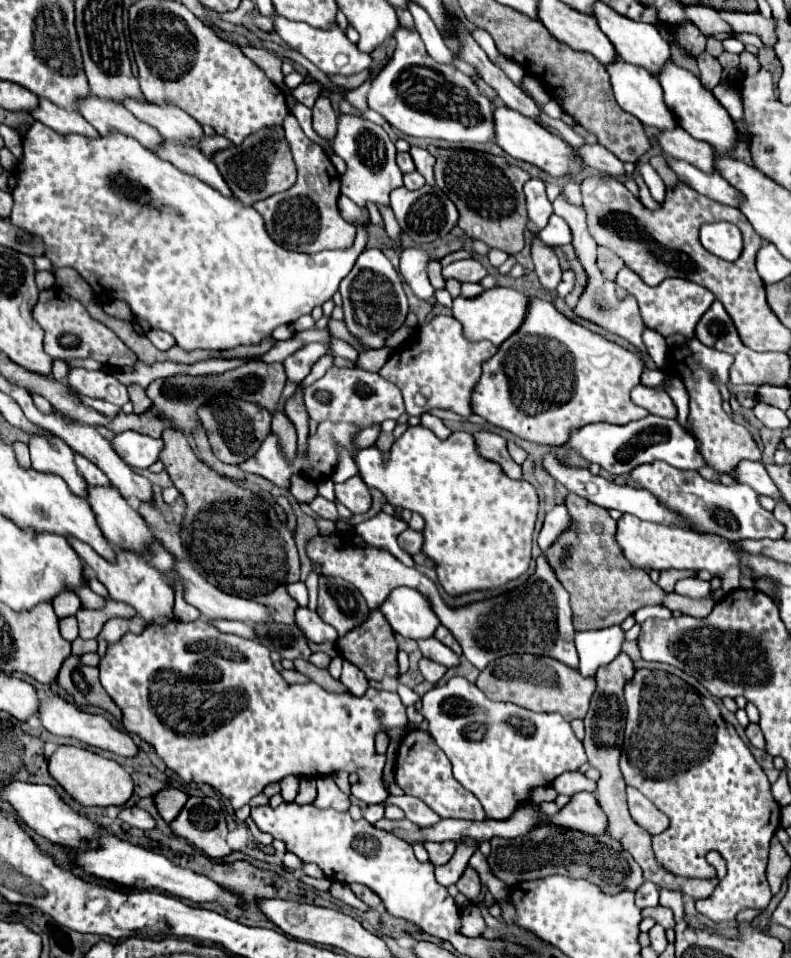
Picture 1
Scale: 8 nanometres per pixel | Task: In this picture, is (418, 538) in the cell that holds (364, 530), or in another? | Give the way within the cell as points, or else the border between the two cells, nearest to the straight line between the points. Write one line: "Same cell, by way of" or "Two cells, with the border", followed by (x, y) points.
Two cells, with the border (409, 528), (406, 529), (399, 536), (397, 542), (406, 553), (409, 553), (412, 556)

